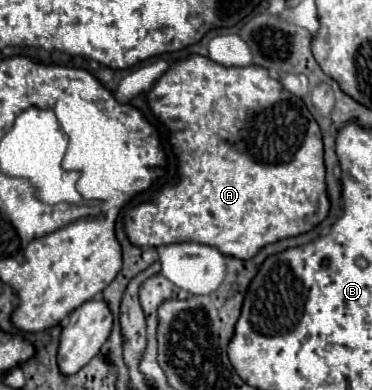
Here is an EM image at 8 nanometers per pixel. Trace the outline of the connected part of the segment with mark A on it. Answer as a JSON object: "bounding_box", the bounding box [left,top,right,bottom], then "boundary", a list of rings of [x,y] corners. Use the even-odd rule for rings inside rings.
{"bounding_box":[123,54,329,260],"boundary":[[[193,54],[193,56],[189,56],[189,58],[185,58],[185,60],[181,60],[181,62],[177,62],[177,64],[173,64],[173,66],[171,66],[171,68],[169,68],[169,70],[167,70],[167,72],[165,72],[165,74],[163,74],[163,76],[161,76],[161,78],[159,78],[159,80],[157,80],[157,82],[155,82],[155,84],[153,84],[153,88],[151,88],[151,90],[149,90],[149,94],[147,94],[147,104],[149,104],[149,108],[151,108],[151,112],[153,112],[153,116],[155,116],[155,118],[157,118],[157,120],[159,120],[159,122],[161,122],[161,124],[163,124],[163,126],[165,126],[165,128],[167,128],[167,130],[169,130],[169,144],[171,144],[171,148],[173,148],[173,154],[175,154],[175,158],[177,158],[177,178],[175,178],[175,180],[173,180],[173,182],[171,182],[171,184],[167,184],[167,186],[163,186],[163,188],[161,188],[161,190],[159,190],[159,192],[157,192],[157,194],[155,194],[155,196],[153,196],[153,200],[149,200],[149,202],[143,202],[143,204],[139,204],[139,206],[135,206],[135,208],[129,208],[129,210],[127,210],[127,212],[125,212],[125,216],[123,216],[123,226],[125,226],[125,232],[127,232],[127,238],[129,238],[129,242],[131,242],[131,244],[135,244],[135,246],[153,246],[153,248],[157,248],[157,246],[163,246],[163,244],[175,244],[175,242],[199,242],[199,244],[209,244],[209,246],[213,246],[213,248],[217,248],[217,250],[219,250],[219,252],[223,252],[223,254],[225,254],[225,256],[233,256],[233,258],[241,258],[241,260],[249,260],[249,258],[253,258],[253,256],[255,256],[255,254],[257,254],[257,252],[259,252],[259,250],[261,250],[261,248],[263,248],[263,246],[267,246],[267,244],[273,244],[273,242],[277,242],[277,240],[283,240],[283,238],[289,238],[289,236],[297,236],[297,234],[303,234],[303,232],[309,232],[309,230],[311,230],[311,228],[315,228],[315,226],[317,226],[317,224],[319,224],[319,222],[321,222],[321,220],[323,220],[323,218],[325,218],[325,216],[327,216],[327,212],[329,212],[329,198],[327,198],[327,186],[325,186],[325,166],[323,166],[323,140],[321,140],[321,130],[319,130],[319,126],[317,126],[317,122],[315,122],[315,120],[313,120],[313,116],[311,116],[311,112],[309,112],[309,110],[307,110],[307,106],[305,106],[305,104],[303,104],[303,100],[301,100],[301,98],[297,98],[297,96],[293,96],[293,94],[291,94],[291,92],[285,92],[285,90],[283,90],[283,86],[281,86],[281,84],[279,84],[279,80],[277,80],[277,78],[273,78],[273,76],[271,76],[271,74],[269,74],[269,70],[267,70],[267,68],[261,68],[261,66],[255,66],[255,64],[251,64],[251,66],[241,66],[241,68],[237,68],[237,66],[231,66],[231,68],[227,68],[227,66],[221,66],[221,64],[217,64],[217,62],[213,62],[213,60],[209,60],[209,58],[205,58],[205,56],[197,56],[197,54]],[[317,202],[319,202],[319,214],[317,214],[317,224],[301,224],[301,222],[303,222],[303,218],[307,218],[307,216],[309,216],[309,214],[313,214],[313,212],[315,212],[315,210],[317,210]]]}

